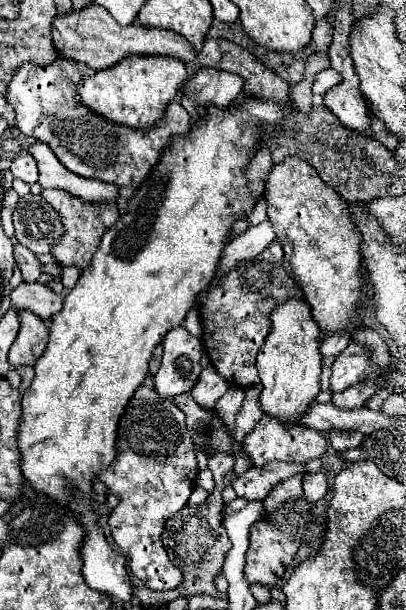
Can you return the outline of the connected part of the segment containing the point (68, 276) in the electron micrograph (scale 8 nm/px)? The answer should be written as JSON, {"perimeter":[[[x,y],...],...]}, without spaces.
{"perimeter":[[[65,267],[63,273],[61,273],[61,283],[63,283],[63,287],[65,287],[67,291],[71,291],[71,289],[75,287],[79,275],[81,275],[81,271],[79,271],[77,267]]]}

